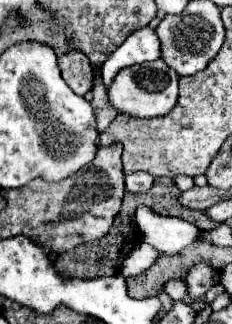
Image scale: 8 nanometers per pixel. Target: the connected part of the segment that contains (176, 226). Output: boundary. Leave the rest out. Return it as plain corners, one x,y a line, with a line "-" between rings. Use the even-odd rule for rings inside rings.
150,206
136,208
134,218
140,228
142,242
164,254
180,254
200,232
192,222
178,216
160,216

